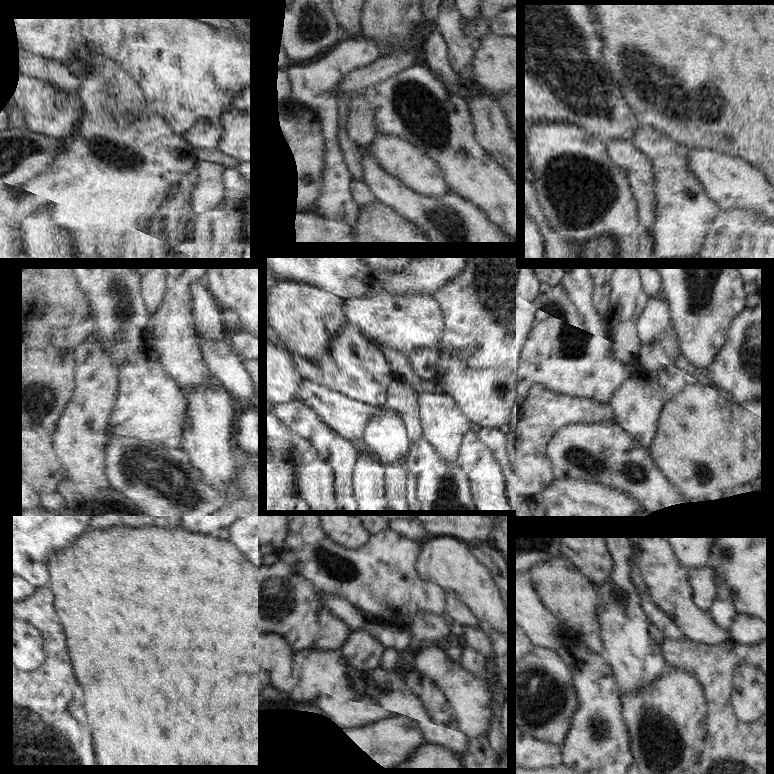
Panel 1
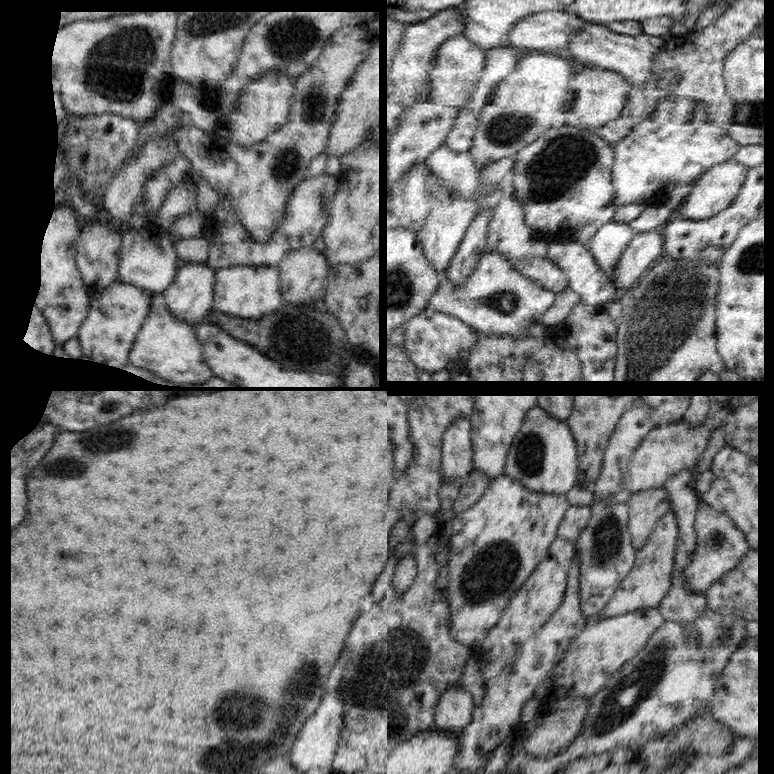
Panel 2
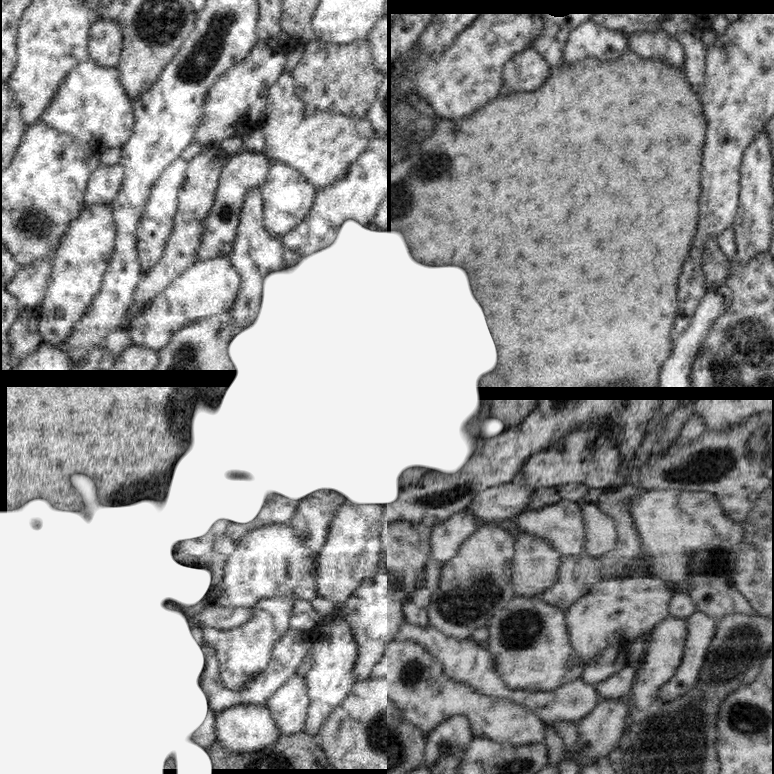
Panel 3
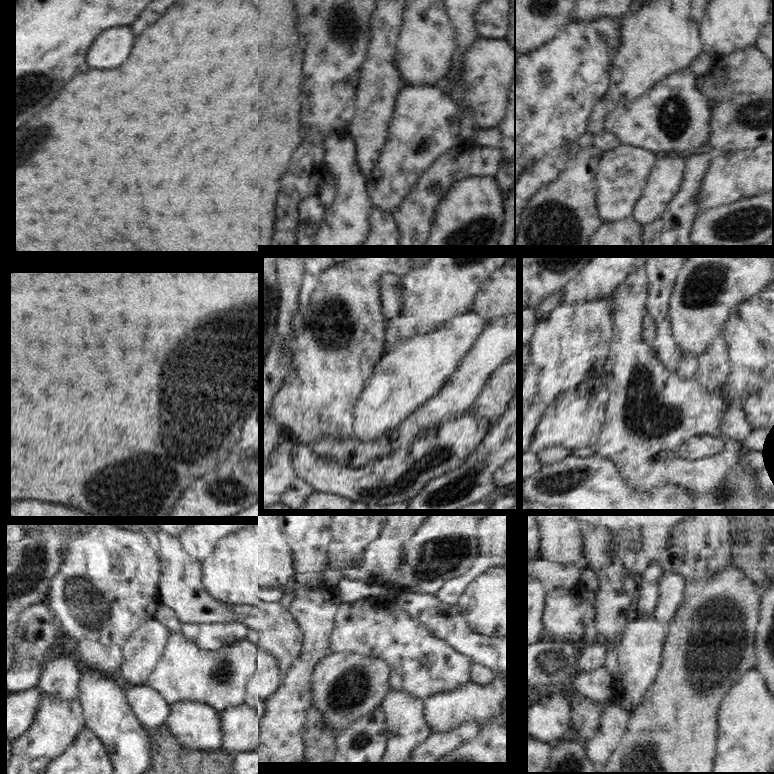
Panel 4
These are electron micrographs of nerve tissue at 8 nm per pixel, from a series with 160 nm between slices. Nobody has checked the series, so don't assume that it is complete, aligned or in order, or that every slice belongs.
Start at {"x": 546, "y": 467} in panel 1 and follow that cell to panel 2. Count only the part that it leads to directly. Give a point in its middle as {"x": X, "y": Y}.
{"x": 582, "y": 277}

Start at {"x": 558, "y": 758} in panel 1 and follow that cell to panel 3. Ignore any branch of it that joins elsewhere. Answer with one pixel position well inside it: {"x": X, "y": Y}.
{"x": 242, "y": 171}

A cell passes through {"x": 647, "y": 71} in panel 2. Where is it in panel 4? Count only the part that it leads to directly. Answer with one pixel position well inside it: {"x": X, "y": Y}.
{"x": 558, "y": 535}

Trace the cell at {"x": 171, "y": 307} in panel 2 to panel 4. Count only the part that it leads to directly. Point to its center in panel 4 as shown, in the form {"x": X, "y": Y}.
{"x": 193, "y": 725}

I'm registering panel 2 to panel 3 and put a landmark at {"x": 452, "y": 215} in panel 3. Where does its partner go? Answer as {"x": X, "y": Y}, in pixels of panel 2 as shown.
{"x": 142, "y": 482}

